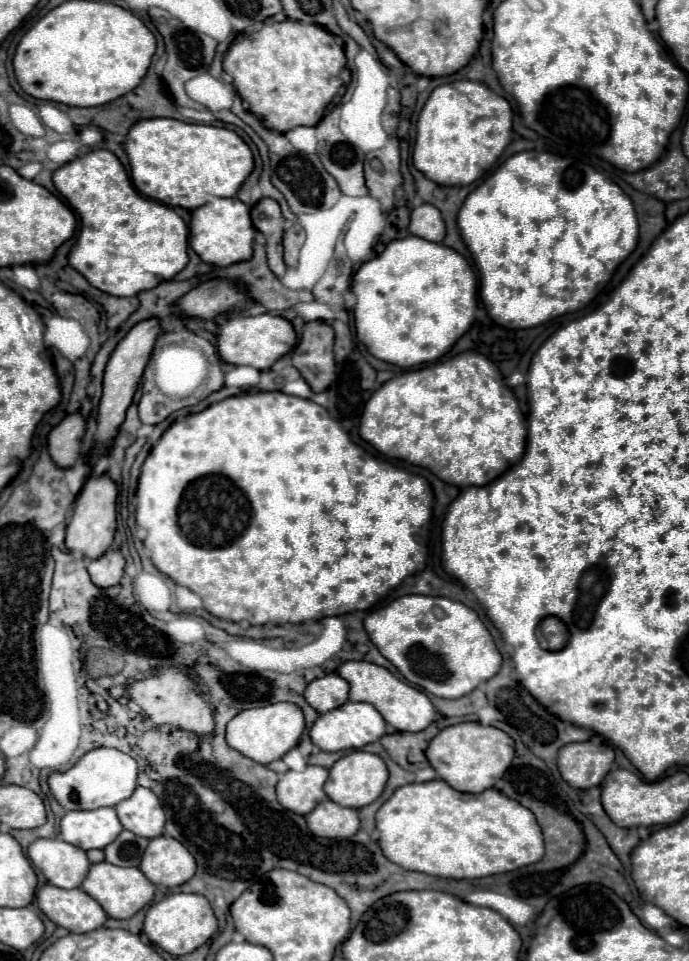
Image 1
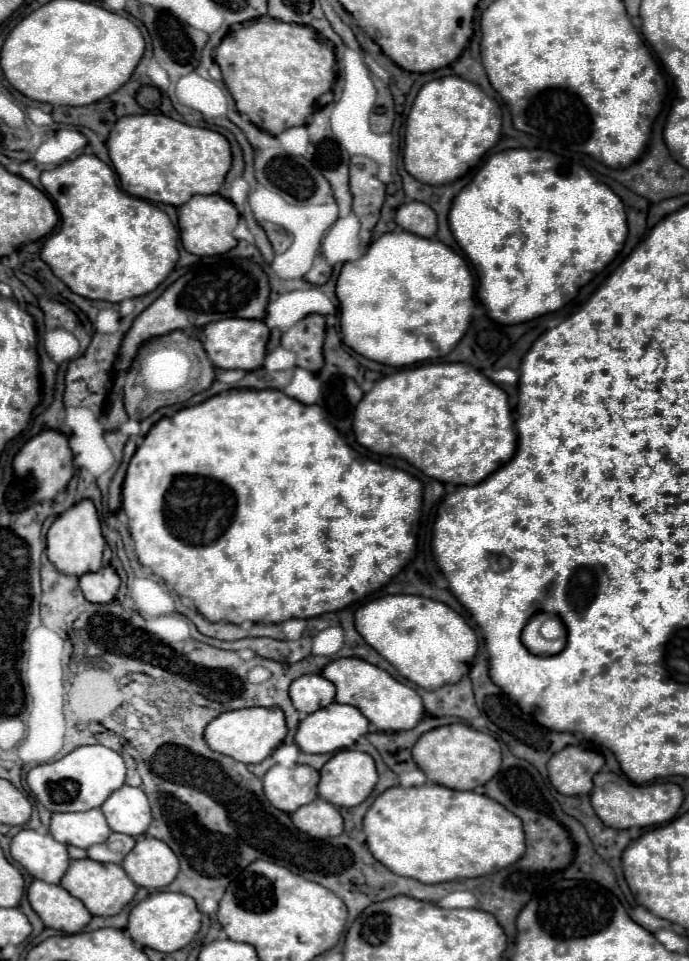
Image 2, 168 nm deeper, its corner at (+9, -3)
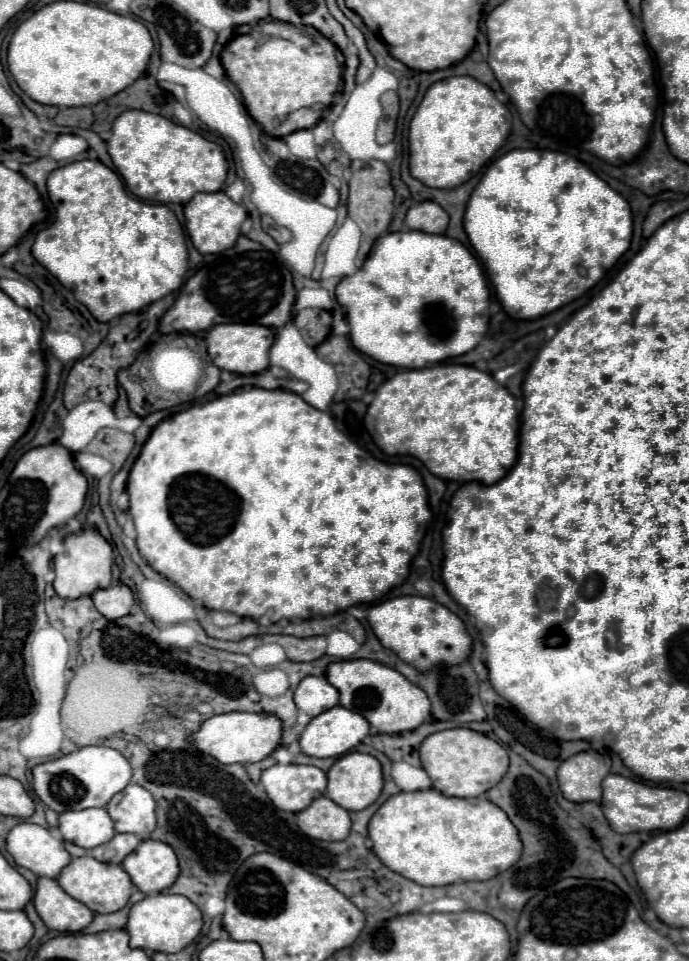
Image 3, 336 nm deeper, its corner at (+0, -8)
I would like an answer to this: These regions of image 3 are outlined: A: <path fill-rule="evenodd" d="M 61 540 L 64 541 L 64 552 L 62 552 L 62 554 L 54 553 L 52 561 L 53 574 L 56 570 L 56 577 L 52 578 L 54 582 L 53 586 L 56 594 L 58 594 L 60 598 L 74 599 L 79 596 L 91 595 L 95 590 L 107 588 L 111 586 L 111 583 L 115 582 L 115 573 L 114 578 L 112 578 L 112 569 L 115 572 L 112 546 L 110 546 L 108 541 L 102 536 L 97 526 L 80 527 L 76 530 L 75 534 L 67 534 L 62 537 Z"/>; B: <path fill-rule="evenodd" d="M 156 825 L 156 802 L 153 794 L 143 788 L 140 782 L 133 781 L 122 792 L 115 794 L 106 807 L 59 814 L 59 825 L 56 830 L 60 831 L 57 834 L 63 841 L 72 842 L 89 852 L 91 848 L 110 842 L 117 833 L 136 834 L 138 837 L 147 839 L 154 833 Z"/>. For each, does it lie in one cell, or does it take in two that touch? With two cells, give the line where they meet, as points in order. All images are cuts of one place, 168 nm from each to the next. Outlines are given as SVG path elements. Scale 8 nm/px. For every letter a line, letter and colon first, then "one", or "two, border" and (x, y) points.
A: one
B: two, border (105, 807), (112, 820), (117, 832)

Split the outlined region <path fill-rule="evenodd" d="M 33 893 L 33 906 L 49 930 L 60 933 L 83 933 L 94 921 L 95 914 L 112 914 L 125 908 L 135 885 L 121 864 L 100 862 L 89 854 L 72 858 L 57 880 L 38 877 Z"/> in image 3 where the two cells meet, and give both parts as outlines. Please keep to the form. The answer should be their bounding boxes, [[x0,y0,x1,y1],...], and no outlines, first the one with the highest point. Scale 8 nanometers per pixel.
[[57,854,136,914],[33,877,95,933]]

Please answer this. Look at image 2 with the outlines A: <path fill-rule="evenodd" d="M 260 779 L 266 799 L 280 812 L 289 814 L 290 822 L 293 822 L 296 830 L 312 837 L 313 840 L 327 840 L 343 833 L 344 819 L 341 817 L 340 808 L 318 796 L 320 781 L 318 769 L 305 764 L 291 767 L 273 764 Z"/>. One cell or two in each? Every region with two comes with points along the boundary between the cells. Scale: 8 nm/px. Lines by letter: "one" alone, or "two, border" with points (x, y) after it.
A: two, border (318, 796), (306, 804), (302, 804), (289, 815)

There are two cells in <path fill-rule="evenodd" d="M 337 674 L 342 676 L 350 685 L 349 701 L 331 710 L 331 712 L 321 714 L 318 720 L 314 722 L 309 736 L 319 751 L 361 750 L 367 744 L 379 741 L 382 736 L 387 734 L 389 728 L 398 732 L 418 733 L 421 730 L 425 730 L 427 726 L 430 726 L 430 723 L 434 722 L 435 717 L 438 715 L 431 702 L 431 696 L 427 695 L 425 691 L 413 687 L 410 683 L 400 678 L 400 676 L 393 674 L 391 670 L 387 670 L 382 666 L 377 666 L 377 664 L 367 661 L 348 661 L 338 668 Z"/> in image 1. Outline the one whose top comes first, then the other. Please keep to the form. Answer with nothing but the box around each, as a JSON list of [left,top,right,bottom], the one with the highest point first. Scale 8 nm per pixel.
[[337,661,438,733],[309,701,389,752]]

